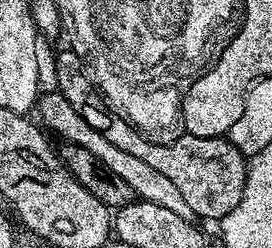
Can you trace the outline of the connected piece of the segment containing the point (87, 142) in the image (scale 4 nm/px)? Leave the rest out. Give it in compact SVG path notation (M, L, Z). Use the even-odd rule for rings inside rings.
M60 91L52 92L40 94L35 106L35 113L41 116L40 124L54 138L62 137L60 139L62 142L87 147L87 151L91 151L91 155L95 155L95 159L102 161L110 171L119 175L119 179L130 184L131 189L135 191L140 200L159 203L159 207L167 207L167 211L175 211L175 215L179 215L179 219L194 220L191 206L183 200L183 194L175 188L175 183L171 183L171 179L167 179L167 175L161 174L160 171L154 171L149 164L143 163L143 159L138 159L136 155L131 155L128 151L122 151L121 148L115 147L113 140L106 134L100 133L95 127L91 127L91 123L87 123L87 119L83 119L83 115L79 115L79 111L75 111L75 107L71 107L71 103L67 103L67 99Z

